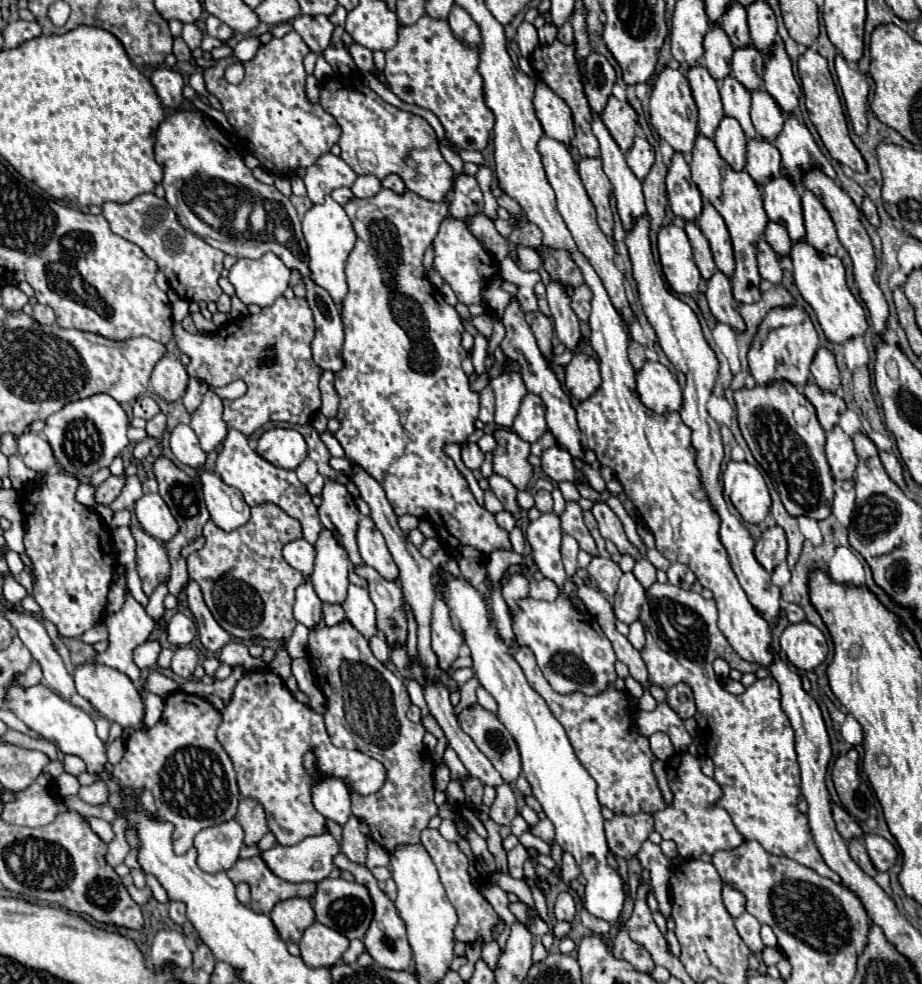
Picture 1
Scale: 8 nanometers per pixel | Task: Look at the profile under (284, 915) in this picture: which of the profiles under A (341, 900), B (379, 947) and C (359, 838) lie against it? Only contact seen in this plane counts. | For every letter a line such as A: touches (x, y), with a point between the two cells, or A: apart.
A: touches (313, 909)
B: apart
C: apart

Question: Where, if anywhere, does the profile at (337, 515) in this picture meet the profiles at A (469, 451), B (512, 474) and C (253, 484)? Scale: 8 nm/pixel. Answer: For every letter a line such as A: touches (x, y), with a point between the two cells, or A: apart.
A: apart
B: apart
C: touches (318, 518)

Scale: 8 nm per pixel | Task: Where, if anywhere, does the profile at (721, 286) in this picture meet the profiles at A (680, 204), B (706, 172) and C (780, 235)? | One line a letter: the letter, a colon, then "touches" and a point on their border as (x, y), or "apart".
A: apart
B: touches (731, 289)
C: apart

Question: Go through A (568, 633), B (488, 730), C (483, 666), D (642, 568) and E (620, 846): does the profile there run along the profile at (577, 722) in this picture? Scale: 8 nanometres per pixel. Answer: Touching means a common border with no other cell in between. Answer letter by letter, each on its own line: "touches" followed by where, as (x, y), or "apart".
A: touches (550, 683)
B: apart
C: touches (562, 727)
D: apart
E: touches (634, 813)

